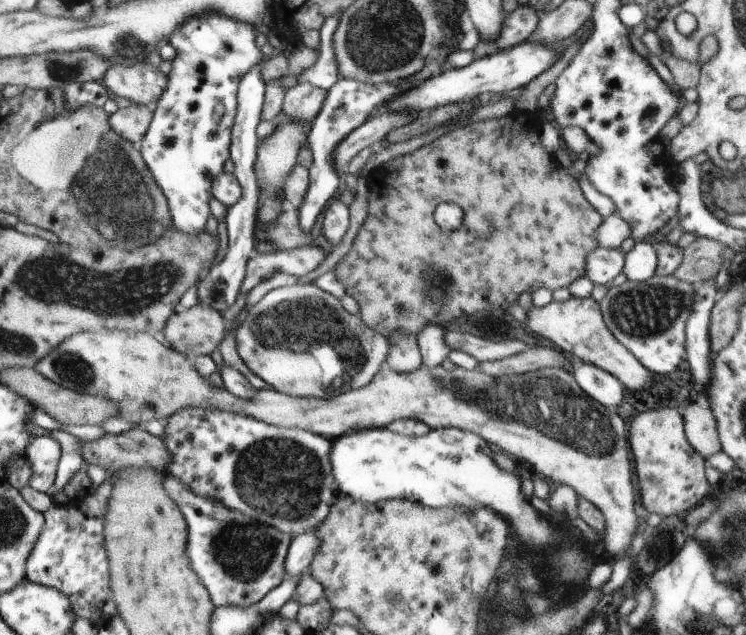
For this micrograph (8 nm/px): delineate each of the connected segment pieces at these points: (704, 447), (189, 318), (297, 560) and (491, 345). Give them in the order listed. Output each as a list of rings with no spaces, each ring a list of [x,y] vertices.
[[[703,396],[683,406],[683,430],[685,438],[693,450],[709,458],[719,452],[720,442],[716,422]]]
[[[196,303],[171,316],[162,332],[174,351],[192,360],[213,352],[223,339],[226,327],[227,322],[219,312]]]
[[[315,531],[295,535],[291,539],[290,550],[286,554],[285,578],[299,577],[305,572],[319,546]]]
[[[454,331],[444,332],[445,342],[451,349],[459,349],[477,359],[478,362],[498,361],[511,355],[523,352],[527,345],[519,340],[511,340],[505,337],[498,342],[473,336],[469,333]]]

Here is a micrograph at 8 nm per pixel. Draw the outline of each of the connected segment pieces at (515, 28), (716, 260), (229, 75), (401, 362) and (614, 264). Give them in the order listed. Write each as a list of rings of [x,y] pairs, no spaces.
[[[518,4],[512,12],[507,14],[506,20],[503,21],[502,33],[498,41],[494,43],[479,41],[472,50],[479,58],[485,56],[485,54],[491,54],[495,50],[505,49],[527,41],[529,36],[536,30],[541,13],[529,5]]]
[[[695,237],[689,246],[683,249],[682,264],[674,270],[679,280],[698,285],[710,276],[715,276],[727,247],[707,237]]]
[[[203,13],[179,26],[167,40],[177,54],[170,61],[172,67],[166,74],[167,86],[152,106],[149,126],[136,147],[162,193],[166,194],[172,225],[182,233],[194,235],[203,232],[201,228],[209,216],[207,202],[211,201],[209,186],[222,172],[224,162],[230,156],[240,78],[264,58],[255,46],[257,35],[258,32],[249,23],[219,13]]]
[[[395,331],[386,337],[390,344],[387,364],[395,372],[413,372],[422,365],[416,335],[407,331]]]
[[[595,248],[586,257],[584,274],[593,284],[610,284],[622,272],[624,255],[619,249]]]

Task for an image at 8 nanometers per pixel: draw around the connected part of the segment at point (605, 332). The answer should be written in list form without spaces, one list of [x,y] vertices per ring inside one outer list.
[[[570,296],[561,302],[551,300],[542,307],[533,306],[526,312],[524,323],[533,334],[547,338],[574,361],[591,363],[608,372],[627,390],[639,390],[651,380],[649,376],[651,372],[614,337],[614,333],[602,317],[601,307],[590,296],[585,298]]]

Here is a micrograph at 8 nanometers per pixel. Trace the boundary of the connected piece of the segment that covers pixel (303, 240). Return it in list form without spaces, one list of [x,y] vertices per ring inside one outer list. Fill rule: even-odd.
[[[297,209],[289,210],[274,222],[274,225],[261,231],[255,224],[255,239],[271,241],[276,250],[299,249],[310,246],[311,235],[304,233],[298,223]]]

